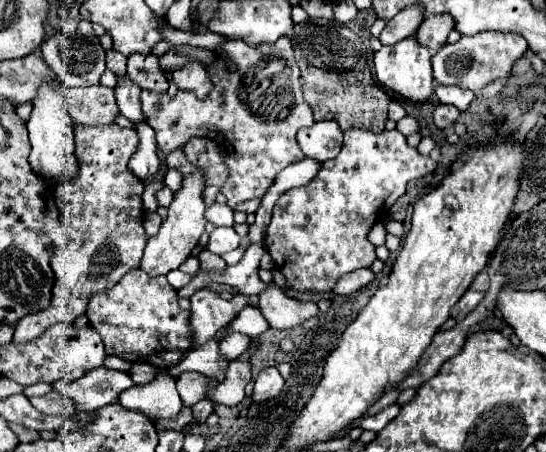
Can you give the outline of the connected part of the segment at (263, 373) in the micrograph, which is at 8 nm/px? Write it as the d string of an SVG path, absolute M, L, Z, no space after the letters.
M270 366L270 368L262 368L256 382L254 382L254 394L252 394L252 400L254 402L264 402L264 400L270 400L274 396L278 396L282 392L282 386L284 386L284 378L280 376L278 368L276 366Z

